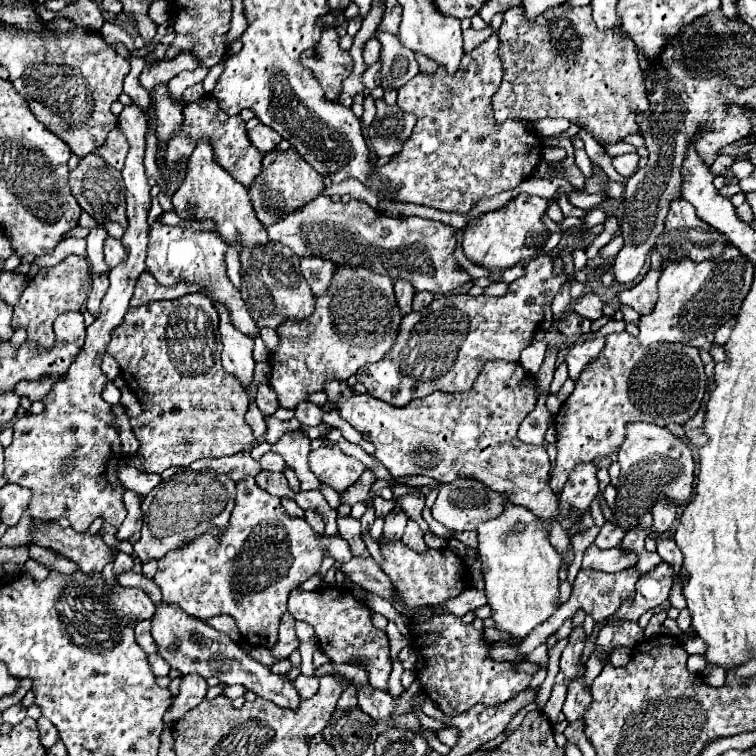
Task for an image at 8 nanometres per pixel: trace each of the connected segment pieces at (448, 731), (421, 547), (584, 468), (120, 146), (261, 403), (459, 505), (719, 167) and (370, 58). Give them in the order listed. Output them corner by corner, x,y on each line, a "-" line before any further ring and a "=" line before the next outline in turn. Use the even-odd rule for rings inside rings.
446,728
437,731
439,740
452,748
459,738
459,730
457,728
=
408,520
408,526
406,526
404,536
402,536
402,542
404,542
408,548
416,550
416,552
426,552
426,550
428,550
428,546
426,546
426,542
424,542
424,534
422,534
422,530
418,528
418,524
416,524
414,520
=
580,464
576,472
568,478
568,484
560,492
560,516
568,518
572,512
584,514
592,500
598,494
598,480
596,480
596,466
594,464
=
114,126
112,132
108,132
106,142
96,148
96,154
102,156
110,166
122,170
124,160
128,156
128,140
126,140
124,132
120,130
120,126
=
260,384
258,386
258,392
256,392
256,404
260,408
260,412
264,416
272,416
276,410
278,410
278,398
276,398
276,392
272,390
270,384
=
456,480
440,488
438,498
432,506
432,516
438,522
442,522
446,528
464,532
464,530
476,530
480,522
498,518
504,512
506,504
508,504
508,496
504,492
496,492
478,480
=
718,156
714,160
714,164
710,166
712,168
712,174
724,174
724,176
732,176
732,172
728,170
728,166
732,164
734,160
730,156
=
370,38
364,46
364,62
366,66
372,66
380,58
380,42
376,38

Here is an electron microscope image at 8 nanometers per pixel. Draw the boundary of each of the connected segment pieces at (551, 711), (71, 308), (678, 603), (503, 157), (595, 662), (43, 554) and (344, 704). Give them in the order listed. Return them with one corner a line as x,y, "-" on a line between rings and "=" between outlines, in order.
564,683
554,684
551,696
543,708
543,713
552,724
558,721
558,716
562,712
562,707
566,698
567,685
=
66,256
54,268
40,268
34,276
32,284
22,292
18,304
14,306
12,328
24,328
28,332
28,342
36,344
38,352
48,352
54,348
56,336
52,330
54,320
64,312
80,312
84,300
88,298
90,276
88,276
88,262
80,256
=
680,580
674,582
674,586
672,586
672,590
670,590
670,596
668,596
668,602
670,602
672,608
678,608
678,610
686,608
686,600
684,600
684,596
682,596
682,584
680,584
=
490,36
478,48
466,52
462,56
462,64
456,76
448,76
444,68
438,68
434,74
416,74
398,90
398,106
404,112
412,112
418,118
412,136
404,142
402,150
390,158
388,164
372,172
366,186
378,194
382,180
388,180
388,192
396,194
396,202
412,202
432,206
444,212
468,214
480,200
492,198
506,190
514,190
522,180
530,178
540,162
542,142
536,136
536,132
524,128
524,122
518,120
506,120
504,124
494,122
490,100
496,94
500,82
502,62
498,58
496,36
=
596,648
586,663
585,682
588,688
591,688
592,682
602,671
604,664
601,661
602,650
=
36,544
30,546
30,558
44,564
48,570
56,570
60,574
74,574
78,570
78,564
70,562
60,552
56,554
54,550
48,550
48,548
42,548
42,546
36,546
=
352,684
352,686
348,686
344,692
342,692
342,696
340,696
340,700
338,700
338,708
342,708
342,710
350,710
350,708
354,708
356,704
358,704
358,696
356,696
356,686

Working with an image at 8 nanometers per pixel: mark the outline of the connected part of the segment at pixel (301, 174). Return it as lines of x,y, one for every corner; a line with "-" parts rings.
274,148
264,156
262,172
248,186
248,196
256,210
258,220
264,226
270,226
288,216
290,212
294,212
296,208
300,208
302,204
306,204
308,200
314,200
322,190
324,190
322,176
294,148
288,148
284,152

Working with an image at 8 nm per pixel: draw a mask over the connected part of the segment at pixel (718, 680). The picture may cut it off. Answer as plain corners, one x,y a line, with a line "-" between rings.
708,665
704,672
704,677
706,678
706,682
712,686
719,688
725,684
726,681
726,671
716,665

